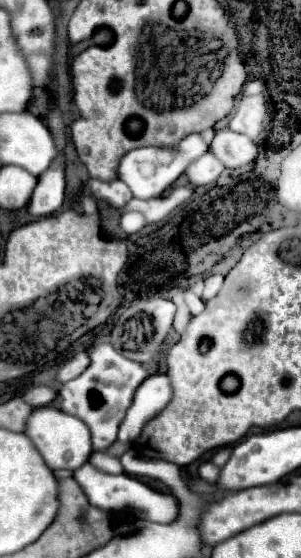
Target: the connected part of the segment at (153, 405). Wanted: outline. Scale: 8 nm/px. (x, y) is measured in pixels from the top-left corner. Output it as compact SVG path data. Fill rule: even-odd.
M155 374L147 378L147 382L139 386L135 402L127 410L123 426L119 428L119 442L131 446L141 436L145 424L159 412L163 412L171 402L171 398L173 398L173 388L167 374Z

